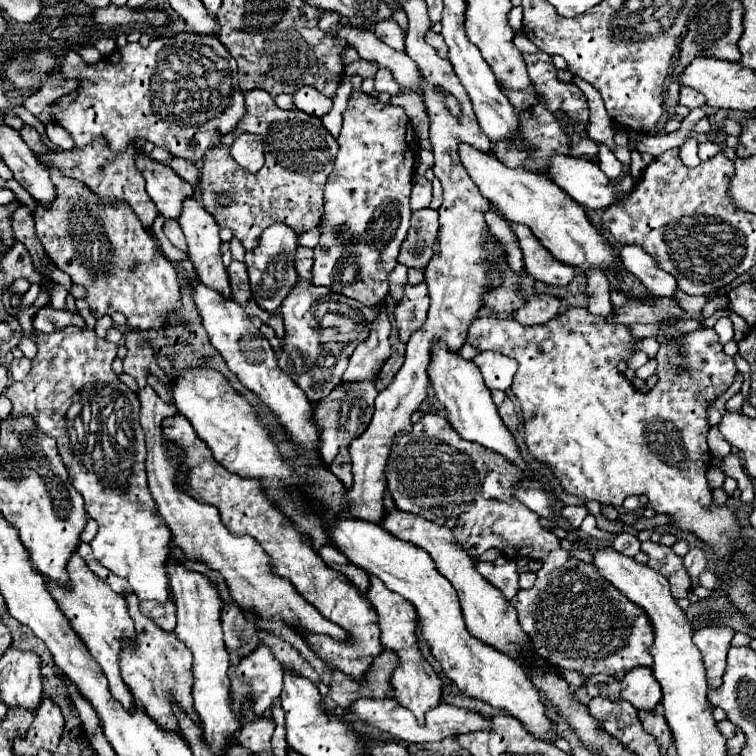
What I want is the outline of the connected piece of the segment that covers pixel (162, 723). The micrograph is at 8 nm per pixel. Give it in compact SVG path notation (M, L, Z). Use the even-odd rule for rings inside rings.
M133 593L125 595L125 599L129 605L129 615L133 617L135 629L137 629L135 643L123 645L123 651L121 651L121 675L123 675L125 685L131 689L133 697L139 701L139 705L145 709L145 713L161 729L181 735L177 717L173 713L173 703L177 703L195 723L201 725L199 715L195 715L193 695L191 695L191 687L193 687L191 651L175 637L175 633L167 633L167 631L159 629L151 619L147 619L139 611L139 599Z

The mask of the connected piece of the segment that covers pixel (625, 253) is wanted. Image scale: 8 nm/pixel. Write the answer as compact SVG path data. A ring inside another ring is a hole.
M625 245L621 251L621 261L625 265L627 271L631 271L633 275L637 275L643 285L659 297L671 297L677 291L677 283L675 279L663 271L649 253L645 253L641 247L637 245Z

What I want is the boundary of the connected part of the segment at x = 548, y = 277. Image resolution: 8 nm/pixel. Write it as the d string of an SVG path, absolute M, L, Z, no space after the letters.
M517 225L515 235L523 251L525 269L531 277L547 285L561 285L561 287L575 277L575 269L571 269L569 265L559 265L559 261L551 261L551 253L547 253L547 249L543 249L543 245L535 241L535 235L525 225Z

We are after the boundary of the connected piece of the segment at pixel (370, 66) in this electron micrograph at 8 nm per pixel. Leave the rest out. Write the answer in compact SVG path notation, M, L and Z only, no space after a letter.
M357 59L357 61L347 65L345 73L347 75L361 75L365 79L365 77L375 77L377 69L379 69L377 63L371 63L371 61L365 61L365 59Z

